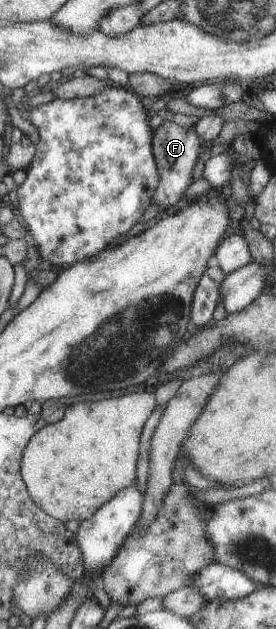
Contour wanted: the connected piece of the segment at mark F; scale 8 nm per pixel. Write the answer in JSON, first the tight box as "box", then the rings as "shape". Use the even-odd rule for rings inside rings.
{"box":[151,117,204,211],"shape":[[[169,117],[161,121],[161,124],[152,131],[151,149],[152,157],[157,165],[157,177],[159,183],[151,195],[152,202],[163,211],[177,203],[185,188],[192,183],[191,169],[196,162],[199,149],[204,141],[195,133],[193,126],[179,126],[173,121],[169,121]]]}

